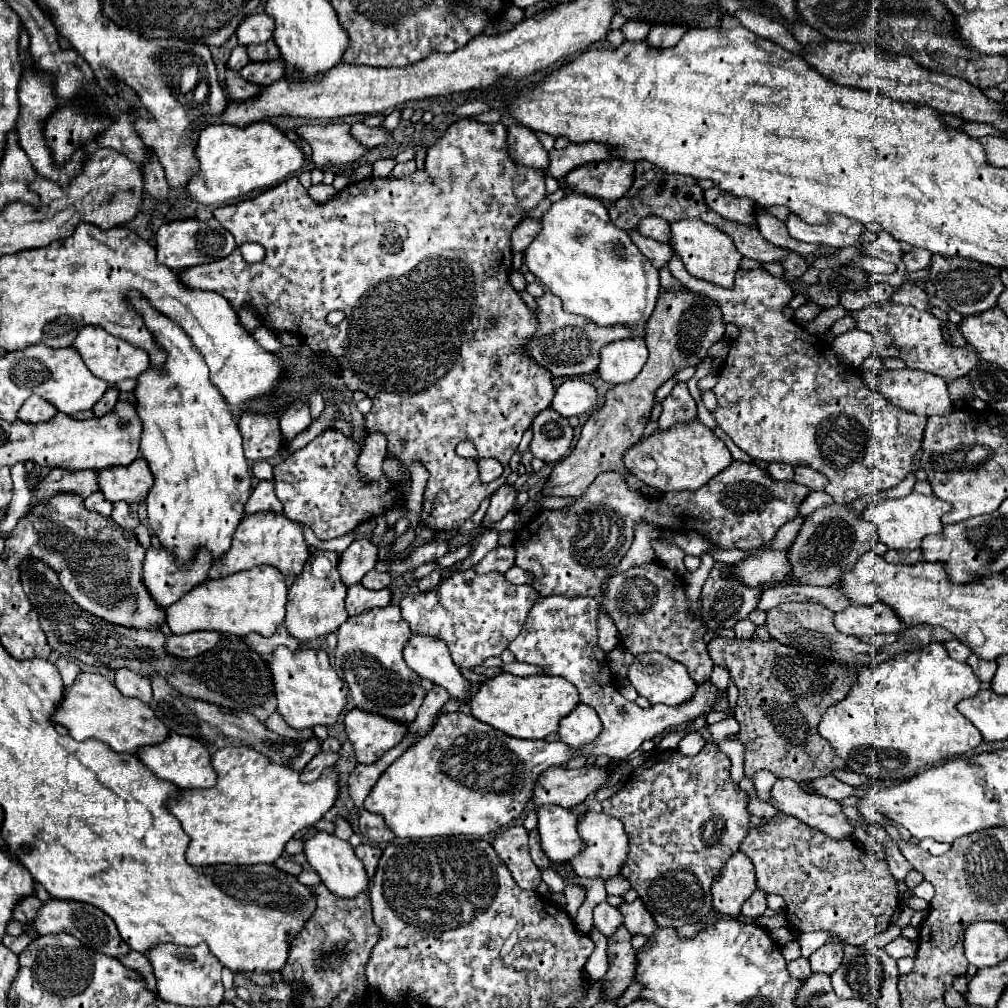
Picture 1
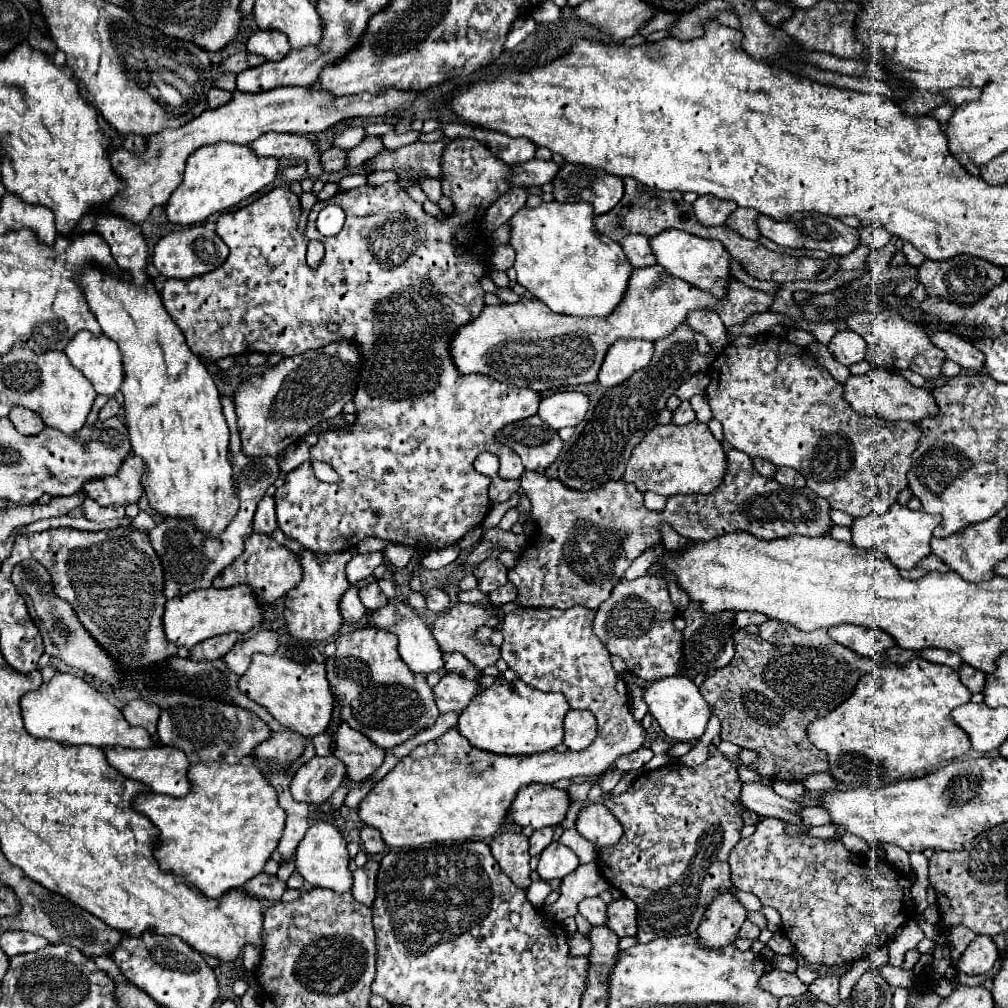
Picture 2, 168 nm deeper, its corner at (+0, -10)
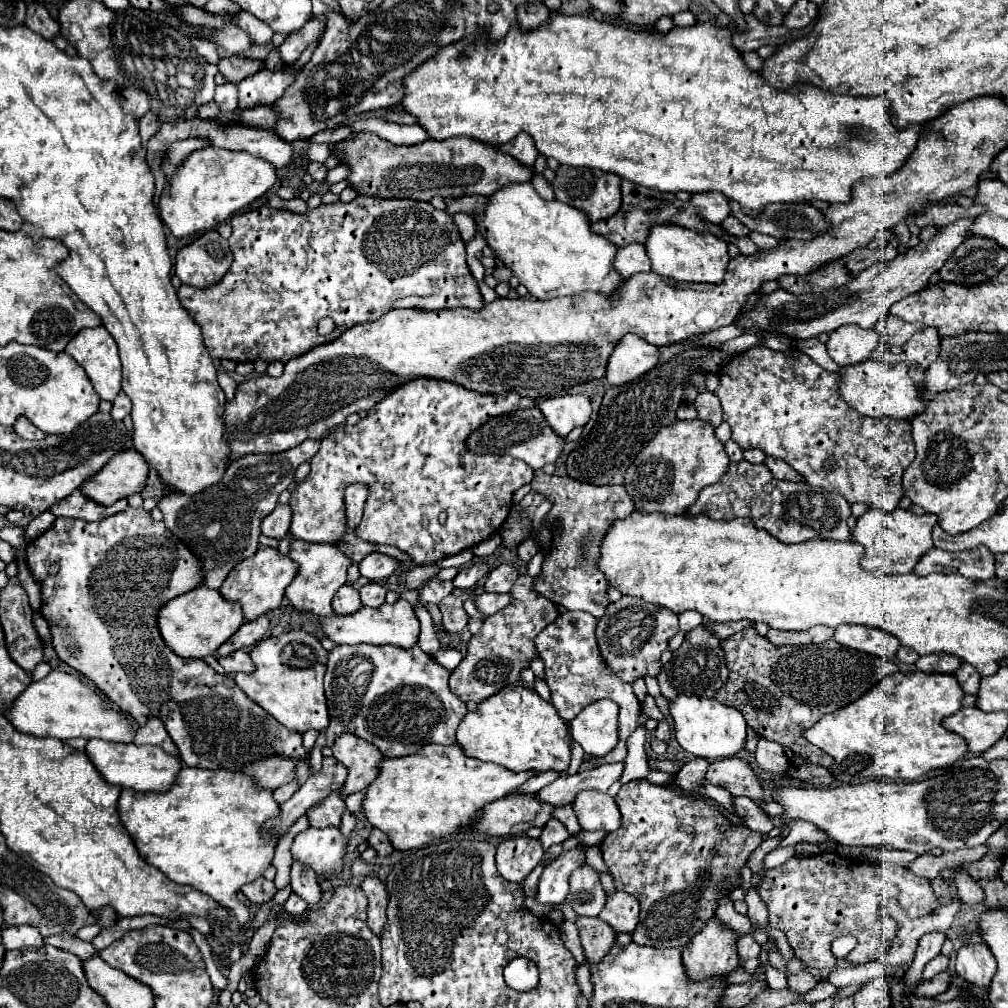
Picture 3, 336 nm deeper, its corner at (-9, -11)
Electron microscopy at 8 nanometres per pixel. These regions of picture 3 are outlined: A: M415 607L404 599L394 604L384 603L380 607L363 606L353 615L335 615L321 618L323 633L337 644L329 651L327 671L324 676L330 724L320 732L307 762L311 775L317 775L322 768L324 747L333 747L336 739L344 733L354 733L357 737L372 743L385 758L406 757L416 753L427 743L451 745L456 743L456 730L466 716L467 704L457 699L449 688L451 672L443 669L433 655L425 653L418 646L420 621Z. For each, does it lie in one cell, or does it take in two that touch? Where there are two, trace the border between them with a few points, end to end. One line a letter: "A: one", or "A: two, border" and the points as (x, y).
A: two, border (337, 645), (369, 642), (372, 644), (400, 646), (406, 649), (417, 646)

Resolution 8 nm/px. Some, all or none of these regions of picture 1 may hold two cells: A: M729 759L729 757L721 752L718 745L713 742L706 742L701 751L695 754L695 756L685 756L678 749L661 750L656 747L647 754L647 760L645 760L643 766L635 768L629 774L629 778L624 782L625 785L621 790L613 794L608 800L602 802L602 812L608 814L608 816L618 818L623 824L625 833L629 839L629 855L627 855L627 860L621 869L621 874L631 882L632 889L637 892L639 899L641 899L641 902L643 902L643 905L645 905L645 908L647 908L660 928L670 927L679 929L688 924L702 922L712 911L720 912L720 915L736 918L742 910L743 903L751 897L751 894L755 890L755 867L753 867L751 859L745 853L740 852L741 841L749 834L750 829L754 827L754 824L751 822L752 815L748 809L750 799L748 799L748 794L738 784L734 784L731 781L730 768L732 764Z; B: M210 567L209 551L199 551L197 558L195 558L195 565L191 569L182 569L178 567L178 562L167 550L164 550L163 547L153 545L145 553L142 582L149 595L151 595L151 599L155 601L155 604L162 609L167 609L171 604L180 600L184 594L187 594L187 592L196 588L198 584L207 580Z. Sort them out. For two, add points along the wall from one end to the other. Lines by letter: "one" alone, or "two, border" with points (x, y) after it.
A: two, border (739, 851), (735, 851), (726, 860), (711, 884), (710, 892), (713, 910)
B: one

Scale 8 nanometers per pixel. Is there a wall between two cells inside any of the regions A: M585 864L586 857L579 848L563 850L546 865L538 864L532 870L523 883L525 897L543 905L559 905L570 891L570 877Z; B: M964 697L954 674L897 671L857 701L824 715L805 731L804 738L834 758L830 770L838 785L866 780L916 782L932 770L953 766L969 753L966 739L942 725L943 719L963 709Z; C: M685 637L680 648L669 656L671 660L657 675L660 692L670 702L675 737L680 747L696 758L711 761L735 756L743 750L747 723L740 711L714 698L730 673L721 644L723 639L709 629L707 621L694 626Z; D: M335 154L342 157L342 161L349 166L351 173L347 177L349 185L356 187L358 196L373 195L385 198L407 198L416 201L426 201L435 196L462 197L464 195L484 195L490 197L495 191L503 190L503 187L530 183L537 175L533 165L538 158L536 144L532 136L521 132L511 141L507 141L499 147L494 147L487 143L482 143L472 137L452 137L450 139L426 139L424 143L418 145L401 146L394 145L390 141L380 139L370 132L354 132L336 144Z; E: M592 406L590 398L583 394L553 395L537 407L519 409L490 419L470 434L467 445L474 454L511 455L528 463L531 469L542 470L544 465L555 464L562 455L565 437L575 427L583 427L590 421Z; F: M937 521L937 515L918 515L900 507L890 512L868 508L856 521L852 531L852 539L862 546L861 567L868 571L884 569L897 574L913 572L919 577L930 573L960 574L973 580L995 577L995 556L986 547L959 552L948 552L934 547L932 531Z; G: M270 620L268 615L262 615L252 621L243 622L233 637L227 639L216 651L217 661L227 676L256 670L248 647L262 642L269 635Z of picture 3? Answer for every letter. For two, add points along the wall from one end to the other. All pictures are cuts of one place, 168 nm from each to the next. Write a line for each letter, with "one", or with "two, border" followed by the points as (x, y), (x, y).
A: two, border (544, 865), (538, 877), (536, 900)
B: one
C: two, border (713, 698), (705, 695), (681, 693), (669, 701)
D: two, border (496, 148), (513, 156), (519, 162), (532, 166)
E: two, border (537, 407), (547, 424), (564, 437)
F: two, border (933, 547), (913, 566), (913, 571)
G: two, border (248, 650), (240, 648), (226, 656), (217, 656)

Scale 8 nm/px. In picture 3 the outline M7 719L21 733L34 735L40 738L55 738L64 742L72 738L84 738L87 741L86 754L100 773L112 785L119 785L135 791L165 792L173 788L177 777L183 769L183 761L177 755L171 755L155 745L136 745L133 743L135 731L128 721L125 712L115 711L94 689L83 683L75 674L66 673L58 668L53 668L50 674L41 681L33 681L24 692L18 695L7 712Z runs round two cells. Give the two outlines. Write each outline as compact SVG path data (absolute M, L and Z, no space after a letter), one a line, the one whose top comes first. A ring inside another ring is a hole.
M53 668L41 681L33 681L18 695L7 712L7 719L21 733L40 738L55 738L64 742L72 738L103 739L107 742L130 744L135 731L125 712L115 711L94 689L75 674Z
M103 739L87 741L86 754L100 773L112 785L119 785L135 791L165 792L173 788L183 769L183 761L155 745L136 745L135 743L113 743Z

